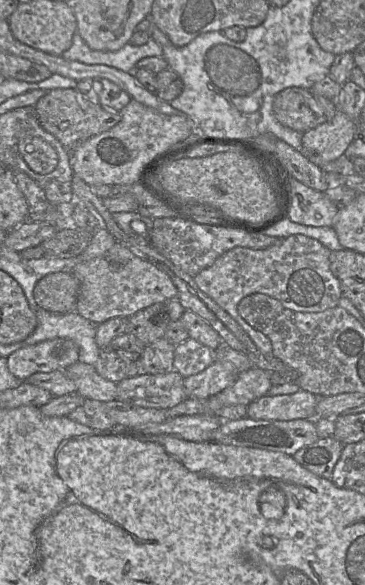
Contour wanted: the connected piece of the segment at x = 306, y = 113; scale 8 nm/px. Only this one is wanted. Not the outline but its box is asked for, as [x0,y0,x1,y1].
[273,87,327,134]

